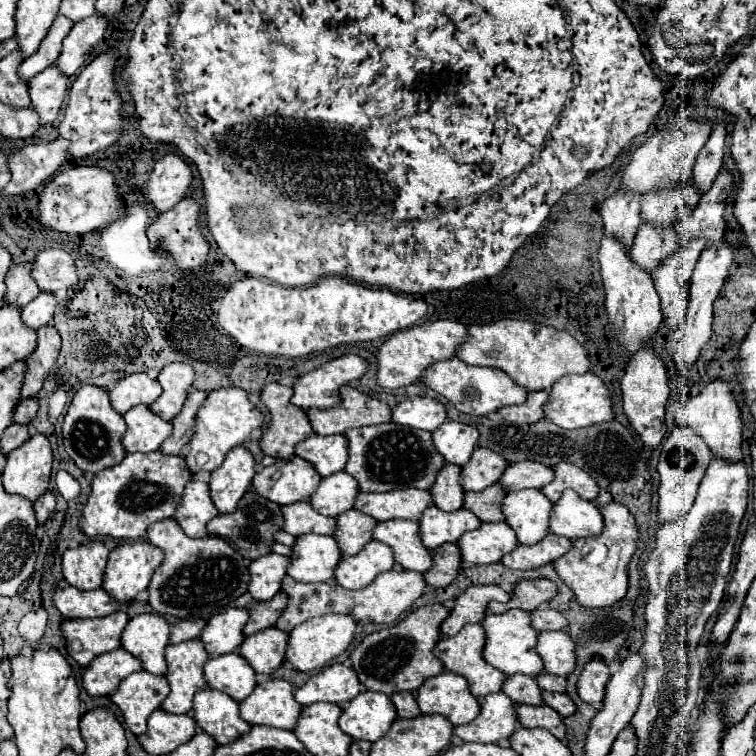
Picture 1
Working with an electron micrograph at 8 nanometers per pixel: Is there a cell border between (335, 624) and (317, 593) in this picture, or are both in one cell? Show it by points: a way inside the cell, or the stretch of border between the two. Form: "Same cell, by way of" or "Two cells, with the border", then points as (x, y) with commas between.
Two cells, with the border (289, 634), (297, 625), (309, 619), (331, 613), (351, 616), (358, 622)

